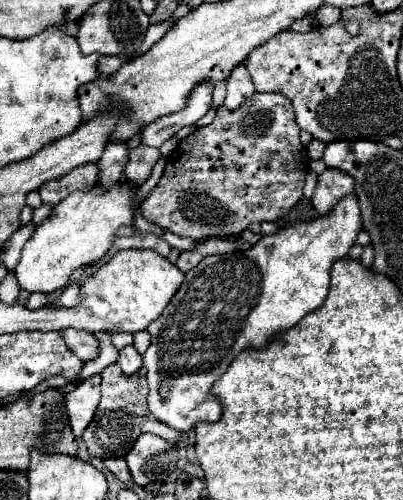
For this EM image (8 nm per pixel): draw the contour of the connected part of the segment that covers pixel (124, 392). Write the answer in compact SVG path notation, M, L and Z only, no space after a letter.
M118 362L106 366L102 370L102 400L100 400L94 420L82 434L82 440L86 442L90 456L98 456L98 458L120 456L120 458L124 458L132 450L132 444L138 440L138 432L150 432L150 434L156 434L168 442L182 440L182 432L168 428L166 424L156 420L148 412L146 394L148 394L148 384L146 384L144 368L140 372L136 372L136 376L124 376L124 372L120 372Z

